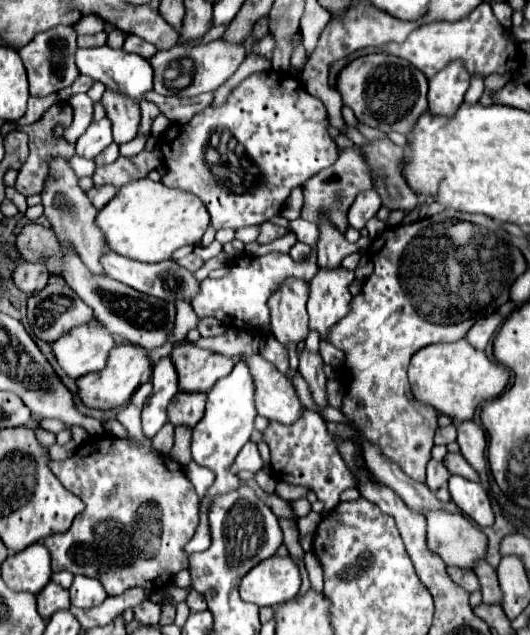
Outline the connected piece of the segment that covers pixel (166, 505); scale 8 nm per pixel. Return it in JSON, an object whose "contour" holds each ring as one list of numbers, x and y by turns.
{"contour":[[146,382,136,390,130,402,118,410,116,420,126,428,128,438,112,438,112,436,90,438,78,446,72,458,60,462,48,462,50,470,62,482,62,486,72,494,76,494,86,504,84,512,80,512,74,518,68,532,52,534,44,540,52,556,52,570,54,572,68,570,72,574,96,578,102,582,108,596,120,596,130,588,152,590,156,582,160,582,164,576,170,576,172,580,180,570,188,568,188,554,184,552,184,546,198,528,200,500,192,482,186,478,184,470,180,470,176,460,170,454,162,454,160,450,156,450,152,438,144,436,142,432,140,412,150,392,152,392,152,382]]}

